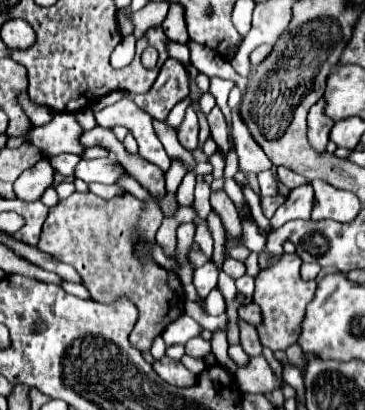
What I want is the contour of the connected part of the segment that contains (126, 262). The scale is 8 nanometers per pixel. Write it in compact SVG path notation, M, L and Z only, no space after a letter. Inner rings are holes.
M74 192L50 208L38 242L42 252L76 268L92 300L112 302L118 294L126 294L136 302L140 316L130 334L130 344L142 354L150 350L152 342L168 324L184 314L184 288L180 278L154 262L140 262L132 254L137 236L145 237L142 240L146 242L156 242L154 237L162 218L164 214L156 202L144 204L128 192L112 200L102 200L90 192Z

